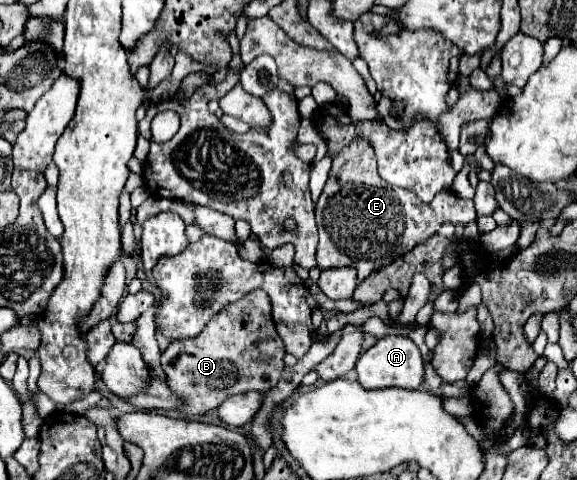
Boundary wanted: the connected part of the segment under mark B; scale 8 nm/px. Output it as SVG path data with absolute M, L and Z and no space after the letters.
M254 290L244 298L240 298L238 302L228 304L214 318L214 322L208 322L208 326L196 338L172 342L162 352L162 368L168 376L166 384L186 402L180 412L184 416L194 416L216 410L230 396L250 390L258 390L258 392L272 390L278 384L278 378L284 370L284 354L286 354L284 342L276 332L274 320L270 318L270 298L264 290Z

